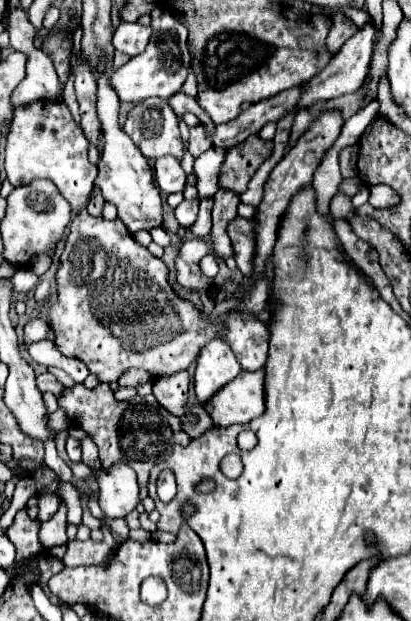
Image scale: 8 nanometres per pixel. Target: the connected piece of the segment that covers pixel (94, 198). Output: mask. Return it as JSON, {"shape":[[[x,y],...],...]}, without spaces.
{"shape":[[[95,186],[95,188],[93,188],[93,194],[91,194],[91,200],[89,200],[89,204],[87,204],[87,212],[89,212],[91,216],[101,216],[103,204],[105,204],[105,200],[103,200],[103,196],[101,196],[101,190]]]}

